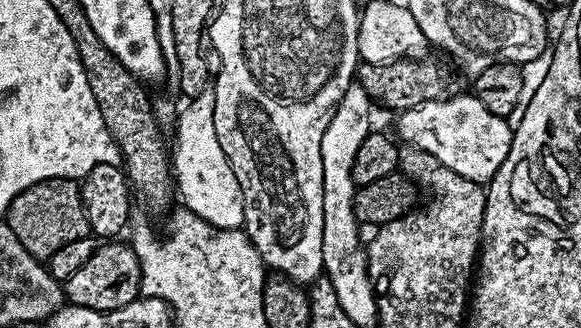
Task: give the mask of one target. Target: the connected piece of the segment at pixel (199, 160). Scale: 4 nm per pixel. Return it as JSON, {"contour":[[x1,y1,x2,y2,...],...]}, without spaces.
{"contour":[[208,89,199,92,190,100,187,108,177,115,175,149,173,145,173,183,177,195,183,198,182,206,197,217,209,221,214,227,225,231,234,231,243,227,245,209,241,185,233,177,233,169,217,141,217,129,213,129,213,105,215,92]]}

